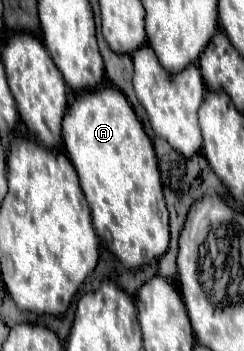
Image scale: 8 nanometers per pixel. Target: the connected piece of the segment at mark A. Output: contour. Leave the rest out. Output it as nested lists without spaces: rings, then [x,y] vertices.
[[[100,86],[76,96],[62,122],[64,148],[80,176],[82,192],[90,204],[94,228],[101,244],[114,252],[124,268],[138,268],[162,256],[168,248],[168,210],[162,196],[162,182],[152,140],[142,128],[132,104],[116,86]]]

